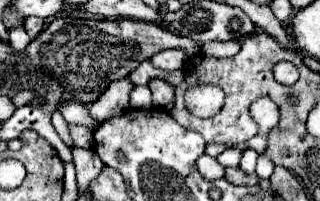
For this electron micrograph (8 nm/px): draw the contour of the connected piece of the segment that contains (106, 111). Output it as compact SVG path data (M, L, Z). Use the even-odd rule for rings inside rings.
M128 78L110 82L110 86L98 96L98 100L86 104L90 118L96 120L96 124L102 124L108 118L124 114L124 110L128 110L128 90L132 90L132 86L134 84L128 82Z

